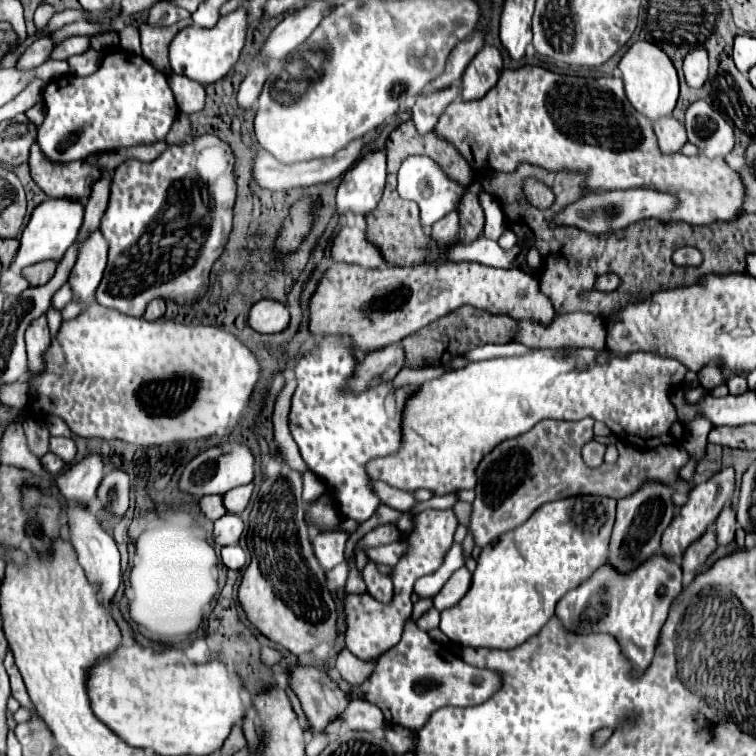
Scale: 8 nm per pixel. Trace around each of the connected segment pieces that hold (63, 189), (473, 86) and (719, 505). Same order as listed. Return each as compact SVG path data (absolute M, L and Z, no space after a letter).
M37 142L31 146L29 166L31 178L49 198L87 200L91 186L99 178L99 170L91 168L89 162L67 162L63 166L59 162L47 162Z
M483 46L461 78L461 100L483 98L503 72L503 56L495 46Z
M723 468L717 474L713 474L707 482L697 484L689 496L687 502L679 508L679 514L673 518L671 526L667 526L667 530L663 532L663 540L661 540L661 552L671 556L673 560L681 562L683 552L687 550L687 546L691 542L695 542L699 536L705 534L705 530L715 522L715 518L719 516L719 512L725 506L725 500L733 494L735 490L735 470L733 468Z

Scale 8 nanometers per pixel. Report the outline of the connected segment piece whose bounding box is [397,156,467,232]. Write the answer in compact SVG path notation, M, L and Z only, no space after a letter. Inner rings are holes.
M409 156L399 168L399 196L405 200L415 200L421 208L421 224L425 232L431 232L431 226L441 220L445 214L453 212L459 200L465 194L465 186L455 182L435 160L429 156Z

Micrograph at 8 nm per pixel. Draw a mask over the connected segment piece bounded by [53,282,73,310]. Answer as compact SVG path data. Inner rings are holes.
M65 282L65 284L59 288L59 292L55 292L53 306L61 310L61 308L71 300L71 298L73 298L73 294L71 294L71 286L69 286L69 282Z

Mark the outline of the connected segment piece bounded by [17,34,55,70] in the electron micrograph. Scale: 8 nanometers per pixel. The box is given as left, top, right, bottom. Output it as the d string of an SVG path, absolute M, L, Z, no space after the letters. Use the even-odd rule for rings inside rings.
M53 34L41 36L41 38L37 38L37 40L35 40L27 50L25 50L25 54L19 58L17 66L19 66L21 70L35 68L35 66L39 66L41 62L45 62L45 60L49 58L49 54L51 54L51 50L53 50L53 48L55 48Z

